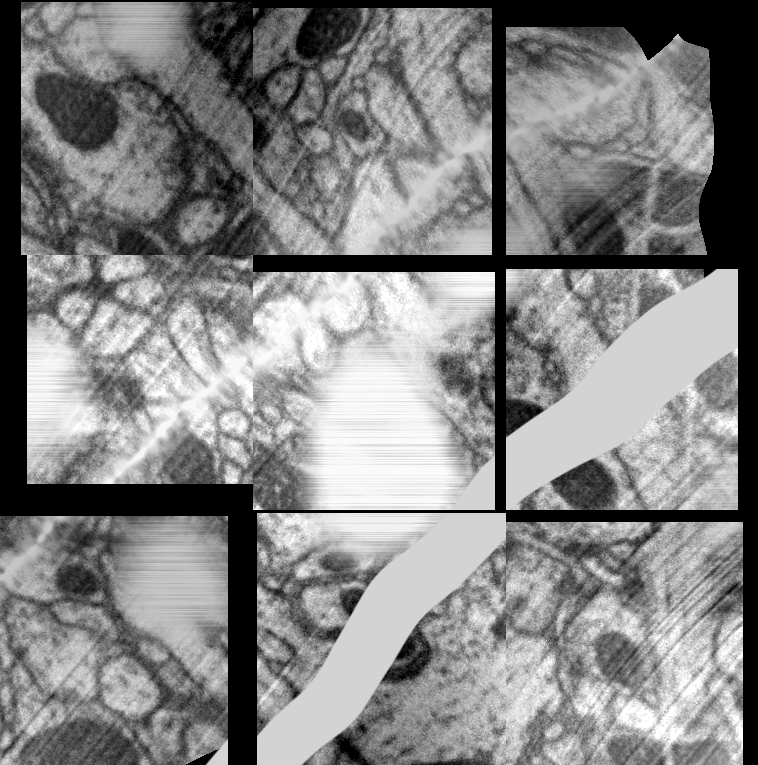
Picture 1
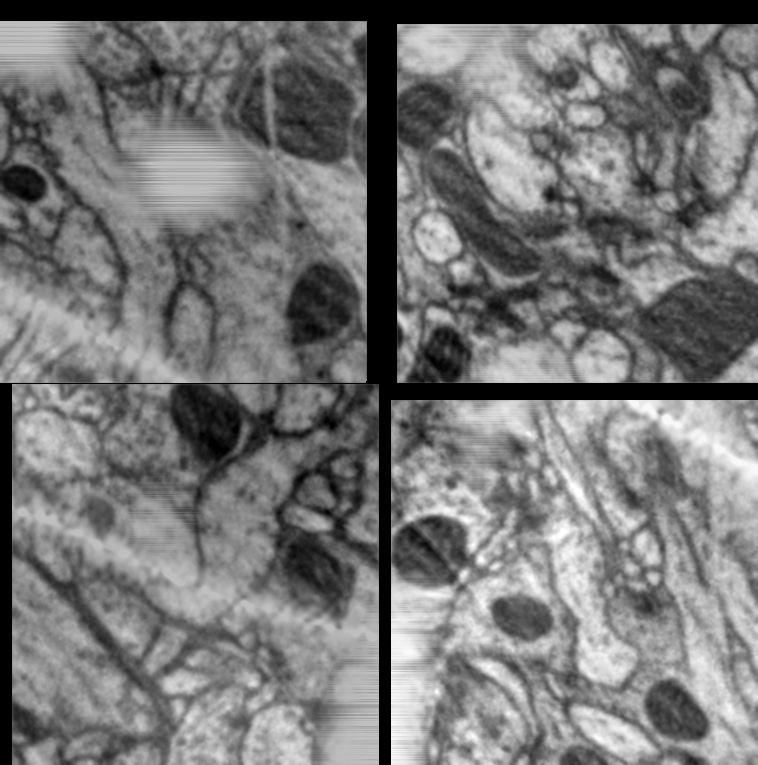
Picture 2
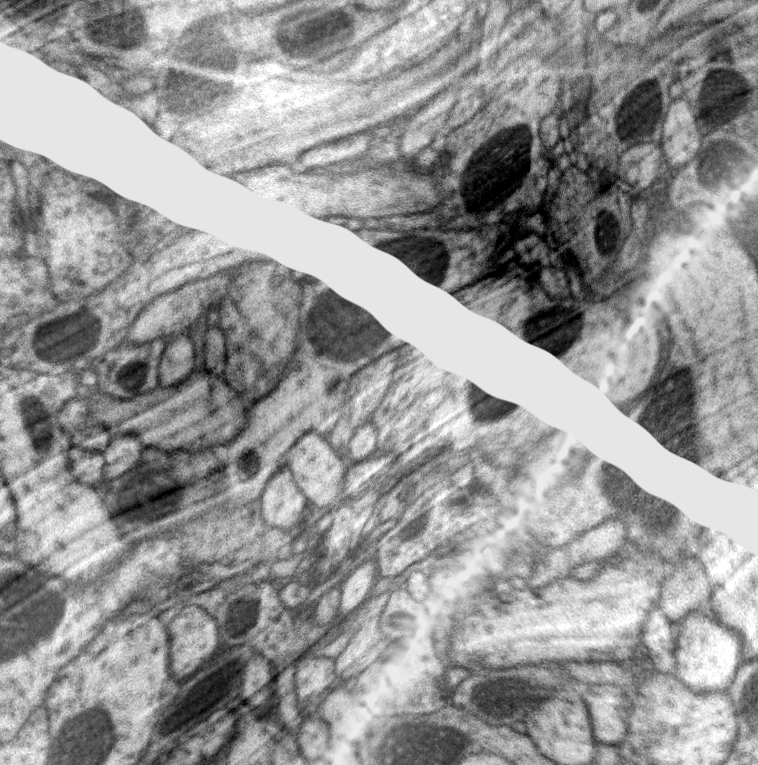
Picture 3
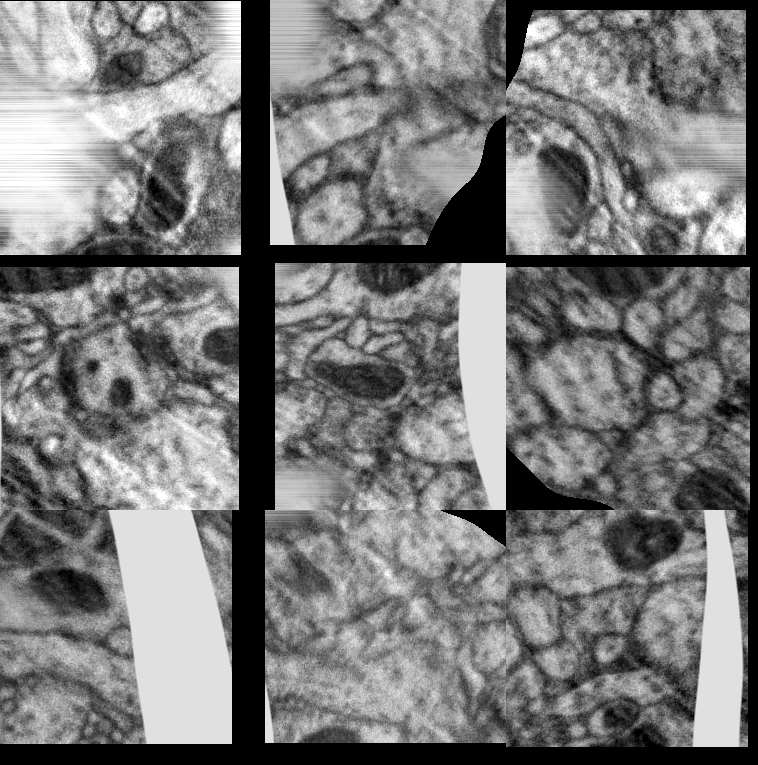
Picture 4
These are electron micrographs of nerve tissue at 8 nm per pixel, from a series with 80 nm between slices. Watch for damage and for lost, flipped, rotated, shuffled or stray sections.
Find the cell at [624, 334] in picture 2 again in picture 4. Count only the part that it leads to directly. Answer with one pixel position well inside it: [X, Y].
[360, 154]

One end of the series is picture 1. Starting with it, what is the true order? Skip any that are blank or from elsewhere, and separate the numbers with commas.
1, 4, 3, 2

